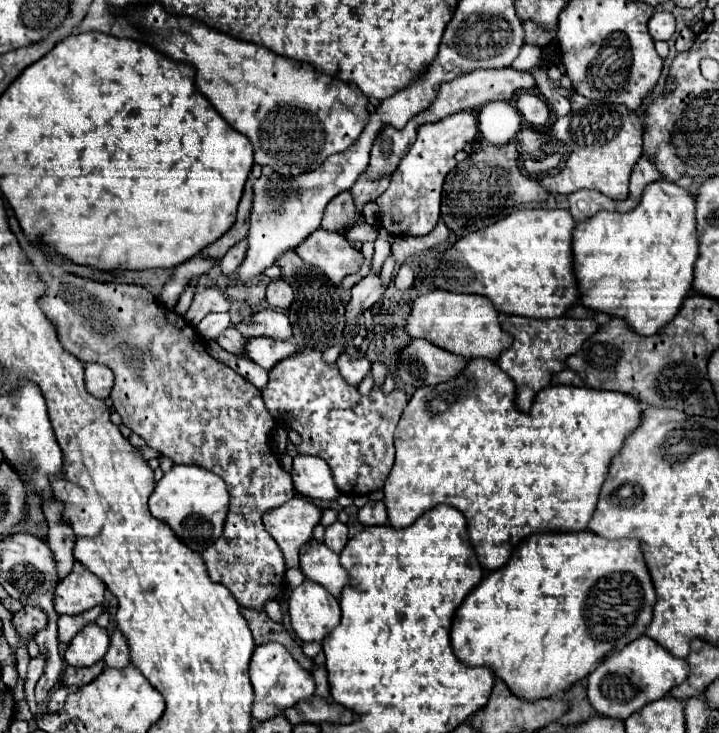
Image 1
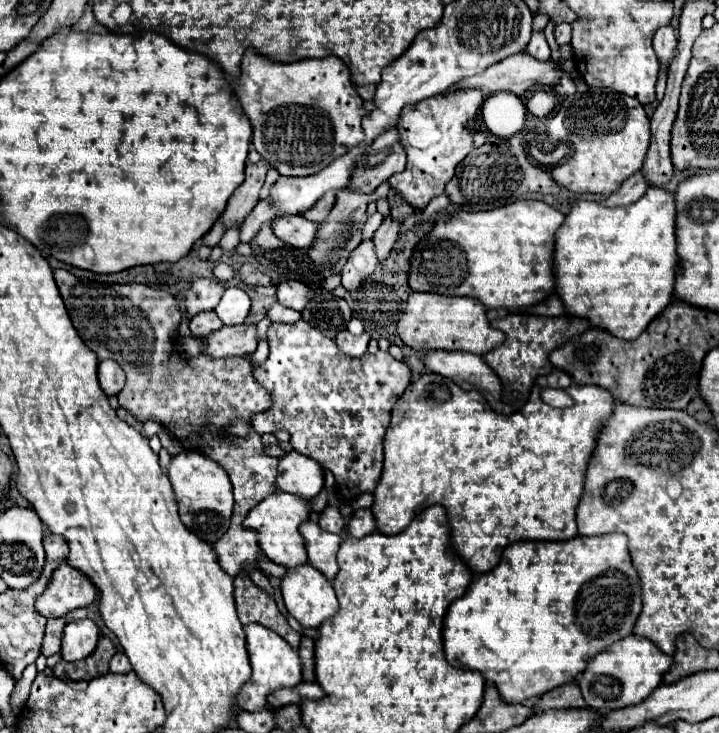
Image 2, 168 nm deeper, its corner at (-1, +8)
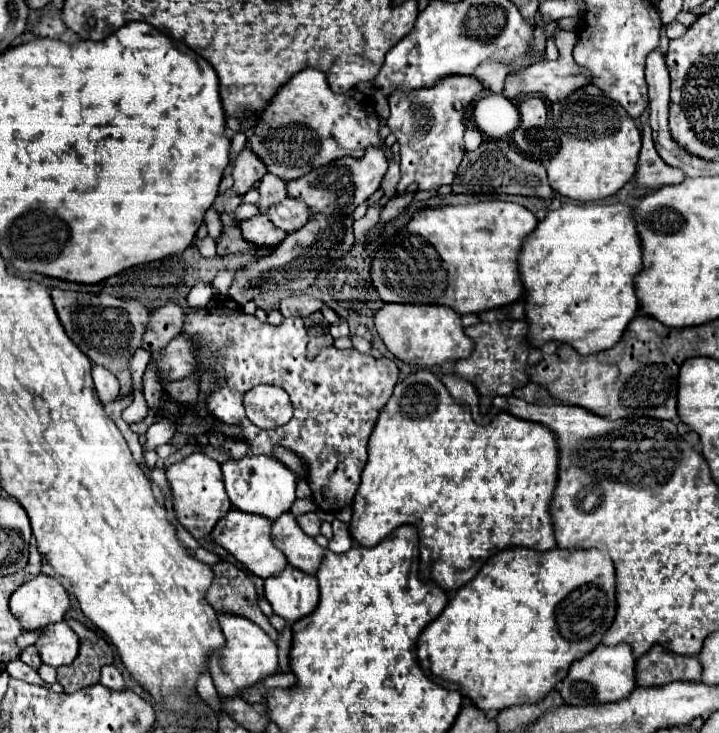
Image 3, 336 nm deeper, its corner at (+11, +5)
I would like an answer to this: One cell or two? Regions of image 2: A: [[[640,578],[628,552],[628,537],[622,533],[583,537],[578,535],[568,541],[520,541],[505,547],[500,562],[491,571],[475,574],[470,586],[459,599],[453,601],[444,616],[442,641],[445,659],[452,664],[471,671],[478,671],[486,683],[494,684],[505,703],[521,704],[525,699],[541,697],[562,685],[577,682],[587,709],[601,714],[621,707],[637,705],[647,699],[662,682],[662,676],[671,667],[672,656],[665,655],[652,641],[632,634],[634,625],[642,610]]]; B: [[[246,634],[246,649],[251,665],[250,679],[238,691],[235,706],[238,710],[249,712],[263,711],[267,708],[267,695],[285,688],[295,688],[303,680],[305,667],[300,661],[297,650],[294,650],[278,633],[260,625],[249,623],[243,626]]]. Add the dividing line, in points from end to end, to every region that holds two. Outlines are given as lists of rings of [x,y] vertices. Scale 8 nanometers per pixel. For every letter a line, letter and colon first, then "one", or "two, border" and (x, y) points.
A: two, border (631, 634), (615, 640), (593, 656), (576, 680)
B: one

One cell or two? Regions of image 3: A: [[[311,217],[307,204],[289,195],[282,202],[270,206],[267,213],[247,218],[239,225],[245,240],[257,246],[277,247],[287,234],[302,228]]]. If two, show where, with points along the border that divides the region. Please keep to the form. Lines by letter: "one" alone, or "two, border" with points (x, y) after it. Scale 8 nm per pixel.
A: two, border (267, 213), (267, 217), (272, 223), (287, 233)

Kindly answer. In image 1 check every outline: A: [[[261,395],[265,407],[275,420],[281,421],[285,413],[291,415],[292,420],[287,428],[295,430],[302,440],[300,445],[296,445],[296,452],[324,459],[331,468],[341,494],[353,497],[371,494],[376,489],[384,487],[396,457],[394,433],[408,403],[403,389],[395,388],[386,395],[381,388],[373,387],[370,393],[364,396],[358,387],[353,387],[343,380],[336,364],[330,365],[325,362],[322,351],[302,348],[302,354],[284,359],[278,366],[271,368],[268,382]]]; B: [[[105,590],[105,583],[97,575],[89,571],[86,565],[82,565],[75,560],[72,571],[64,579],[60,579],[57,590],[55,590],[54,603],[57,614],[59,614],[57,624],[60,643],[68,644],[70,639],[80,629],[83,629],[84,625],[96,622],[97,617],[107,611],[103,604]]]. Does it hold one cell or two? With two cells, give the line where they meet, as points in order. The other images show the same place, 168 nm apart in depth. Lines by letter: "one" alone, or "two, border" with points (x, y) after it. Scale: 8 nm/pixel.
A: one
B: two, border (102, 604), (92, 606), (78, 615), (59, 615)

